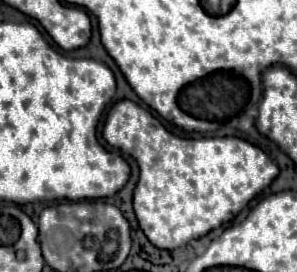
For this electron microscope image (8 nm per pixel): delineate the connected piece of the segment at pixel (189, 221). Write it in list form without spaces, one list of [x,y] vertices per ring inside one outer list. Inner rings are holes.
[[[122,99],[112,105],[106,115],[102,137],[114,149],[126,151],[134,157],[140,169],[140,179],[134,189],[134,213],[140,229],[148,241],[158,249],[176,249],[192,239],[198,239],[222,223],[232,221],[248,201],[268,187],[278,175],[276,163],[252,143],[238,137],[178,137],[170,133],[150,111],[142,109],[134,101]]]

